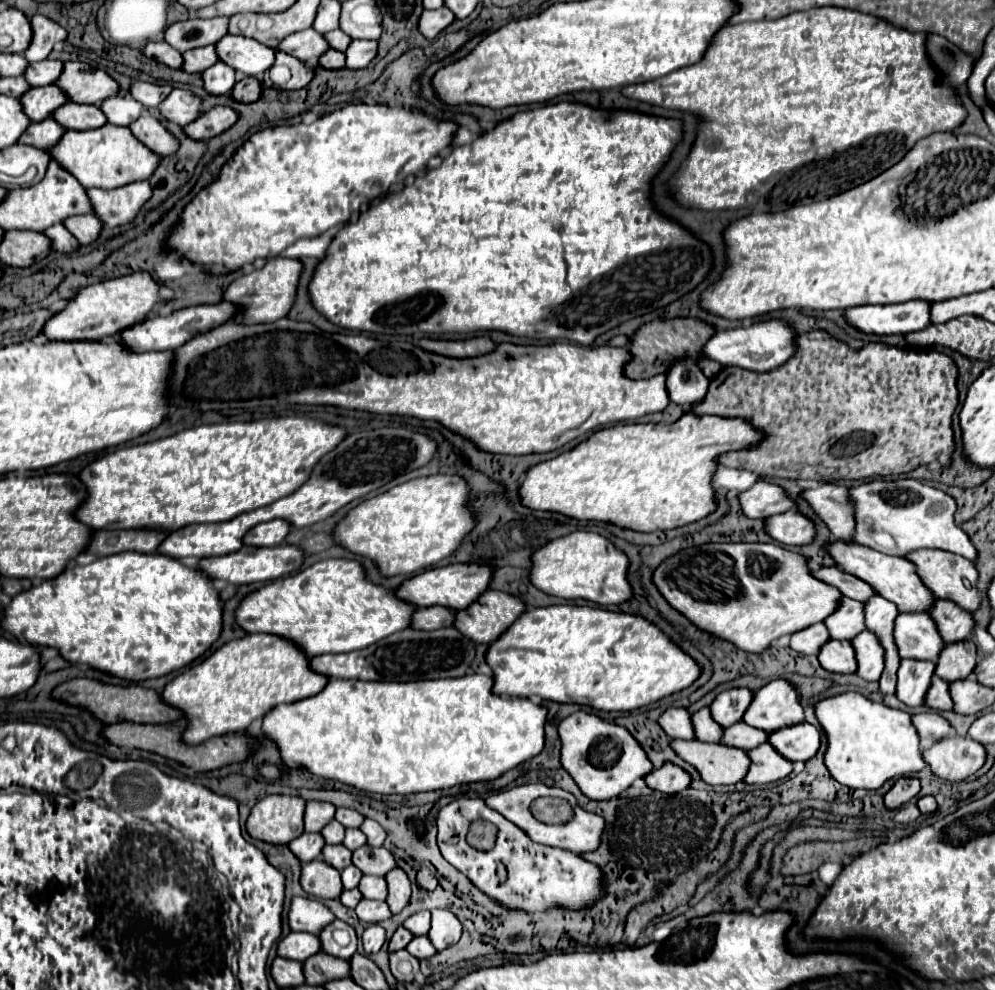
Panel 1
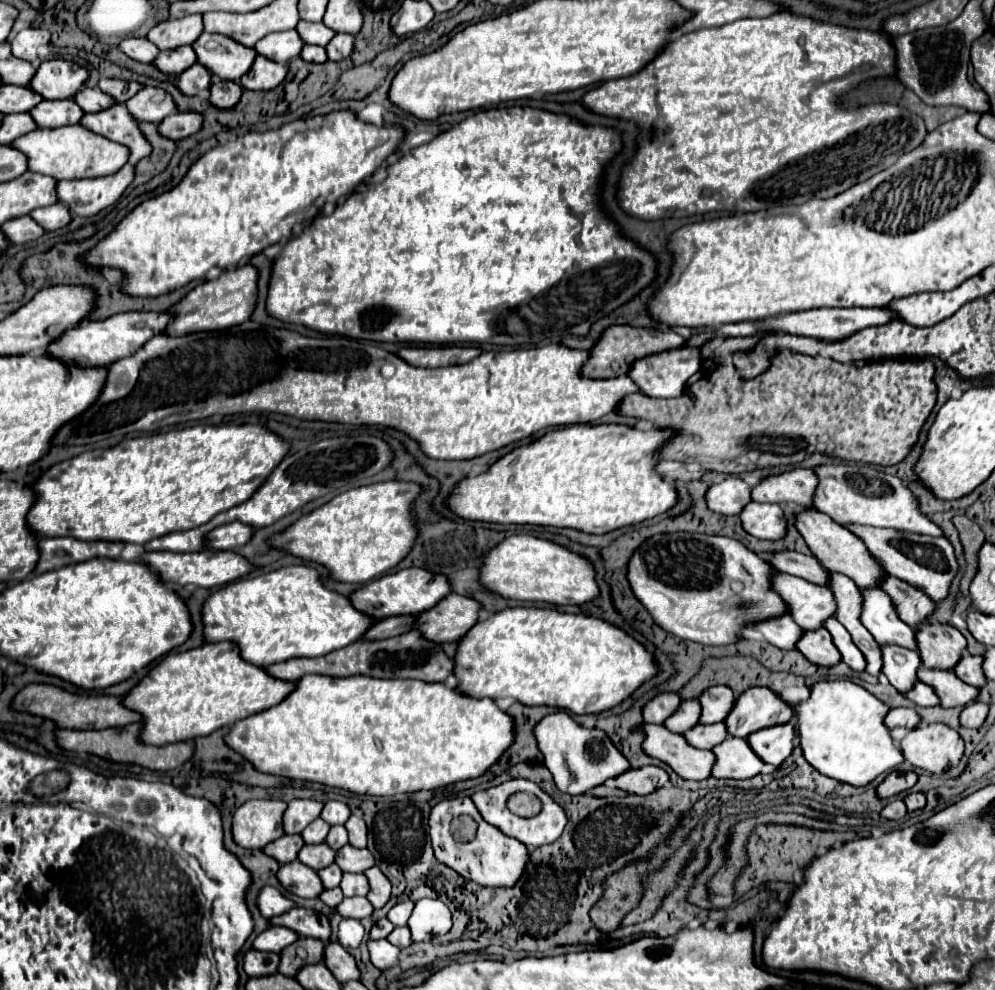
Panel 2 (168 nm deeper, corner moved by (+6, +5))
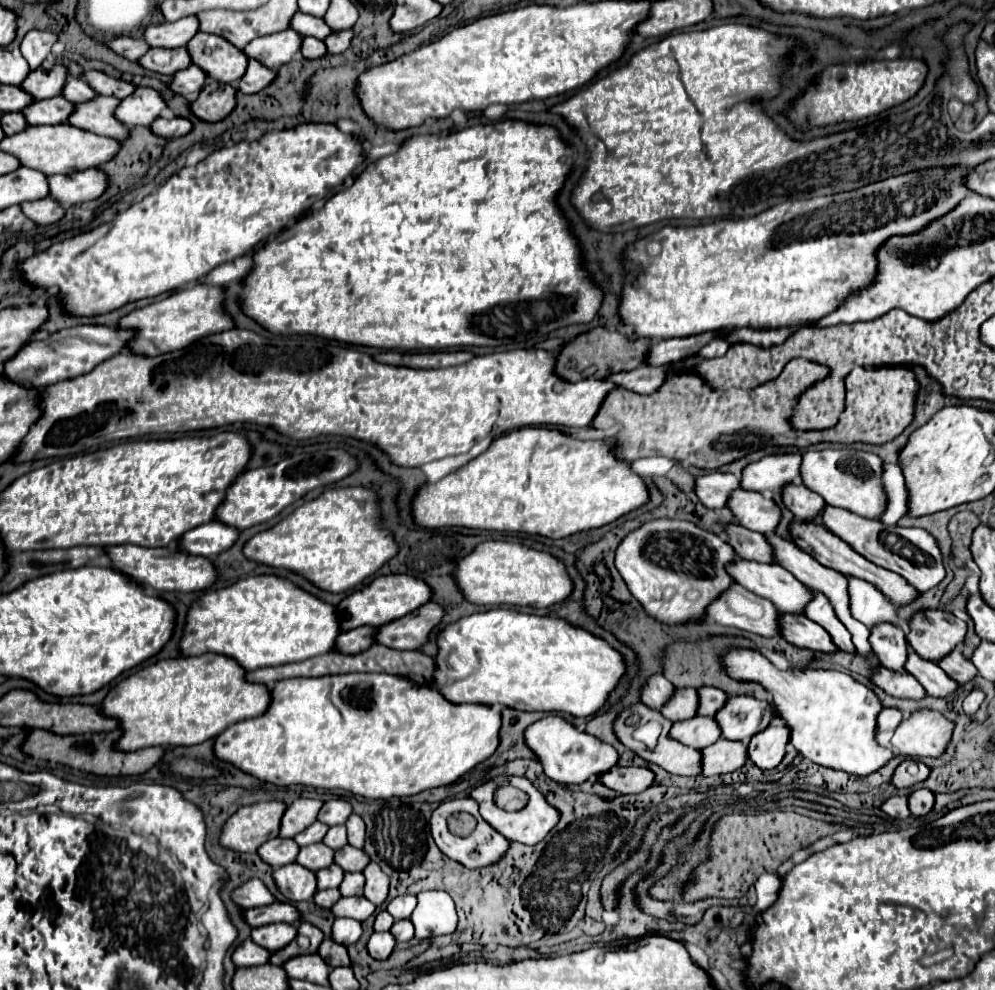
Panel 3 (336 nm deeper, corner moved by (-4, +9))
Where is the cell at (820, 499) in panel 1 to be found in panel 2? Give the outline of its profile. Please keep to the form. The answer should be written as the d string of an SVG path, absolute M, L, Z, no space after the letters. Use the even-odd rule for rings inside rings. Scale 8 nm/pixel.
M791 469L779 475L771 475L751 487L751 499L759 503L791 503L797 509L811 507L809 495L813 495L817 479L811 469Z

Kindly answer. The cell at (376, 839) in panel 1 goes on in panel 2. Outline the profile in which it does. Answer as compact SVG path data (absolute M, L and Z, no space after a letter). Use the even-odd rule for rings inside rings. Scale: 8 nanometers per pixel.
M351 815L345 823L345 829L347 829L347 835L349 835L349 845L361 849L361 847L367 847L367 827L365 827L365 821L357 815Z

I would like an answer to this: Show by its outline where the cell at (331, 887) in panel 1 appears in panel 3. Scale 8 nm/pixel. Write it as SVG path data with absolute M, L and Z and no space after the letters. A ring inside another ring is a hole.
M291 863L291 865L283 865L283 867L275 869L273 879L275 879L277 887L281 889L281 893L291 903L311 901L317 893L315 873L307 871L307 867L299 865L299 863Z

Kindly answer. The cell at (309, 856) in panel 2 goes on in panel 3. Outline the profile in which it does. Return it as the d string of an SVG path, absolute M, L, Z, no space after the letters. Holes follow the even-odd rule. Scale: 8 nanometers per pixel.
M313 843L299 851L297 863L301 863L311 871L319 871L323 867L329 867L333 863L333 857L335 857L335 851L331 847L327 847L325 843Z

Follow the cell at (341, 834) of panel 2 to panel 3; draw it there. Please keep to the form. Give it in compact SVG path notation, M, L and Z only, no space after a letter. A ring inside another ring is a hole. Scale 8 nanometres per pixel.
M335 825L327 831L325 839L323 839L325 845L329 845L331 849L341 849L347 845L347 827L345 825Z

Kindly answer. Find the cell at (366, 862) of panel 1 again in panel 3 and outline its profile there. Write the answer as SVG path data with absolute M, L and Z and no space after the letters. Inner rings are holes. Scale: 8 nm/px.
M345 845L335 853L335 863L343 867L343 871L363 871L363 867L367 867L369 861L371 859L363 849L357 849L351 845Z

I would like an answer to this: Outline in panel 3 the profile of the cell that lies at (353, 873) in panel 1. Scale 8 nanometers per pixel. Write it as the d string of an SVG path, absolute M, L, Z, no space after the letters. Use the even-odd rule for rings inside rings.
M331 865L331 867L325 867L317 873L317 887L319 889L331 889L331 887L339 887L339 883L343 881L343 869L339 865Z

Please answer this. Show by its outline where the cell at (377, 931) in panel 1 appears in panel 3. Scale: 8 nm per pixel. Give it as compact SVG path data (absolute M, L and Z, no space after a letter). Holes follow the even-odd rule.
M345 917L345 919L335 919L335 923L333 923L333 939L341 945L357 943L361 933L363 933L363 927L355 919Z

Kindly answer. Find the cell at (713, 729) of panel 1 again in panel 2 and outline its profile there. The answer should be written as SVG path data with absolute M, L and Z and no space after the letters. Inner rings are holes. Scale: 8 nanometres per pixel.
M687 699L687 701L681 701L679 709L669 719L665 719L663 725L673 733L685 733L689 727L697 725L699 713L701 713L699 701L697 699Z

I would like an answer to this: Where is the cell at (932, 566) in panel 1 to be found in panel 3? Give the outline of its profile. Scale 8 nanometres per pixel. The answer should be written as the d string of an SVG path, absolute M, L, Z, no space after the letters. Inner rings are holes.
M825 507L821 515L821 523L841 537L845 543L849 543L857 553L861 553L871 563L885 567L889 571L899 573L905 577L917 591L929 591L937 587L945 579L945 567L943 567L943 555L939 549L937 539L919 527L899 527L899 525L885 525L881 521L863 519L861 515L853 515L851 511L843 511L837 507Z

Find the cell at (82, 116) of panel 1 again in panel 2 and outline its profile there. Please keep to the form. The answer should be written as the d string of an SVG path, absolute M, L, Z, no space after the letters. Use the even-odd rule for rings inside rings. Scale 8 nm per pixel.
M73 99L65 101L41 101L33 111L29 111L37 127L63 127L63 125L75 125L83 117L81 107L73 103Z

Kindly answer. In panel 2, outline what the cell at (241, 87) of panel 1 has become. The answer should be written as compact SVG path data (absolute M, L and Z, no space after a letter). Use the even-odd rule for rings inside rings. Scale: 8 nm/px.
M217 77L211 79L209 91L211 91L209 103L217 109L231 109L241 99L241 93L243 93L243 89L237 83L223 81L223 79L217 79Z

